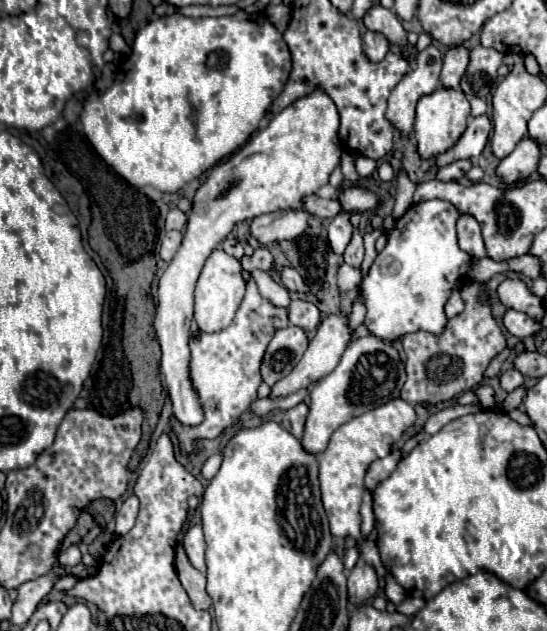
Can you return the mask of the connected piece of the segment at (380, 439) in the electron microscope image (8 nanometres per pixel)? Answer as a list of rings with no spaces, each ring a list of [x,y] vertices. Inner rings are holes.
[[[394,398],[388,404],[382,404],[342,424],[332,434],[328,448],[322,454],[318,454],[322,502],[330,520],[330,532],[334,536],[360,538],[360,522],[362,522],[360,504],[364,492],[364,474],[374,460],[390,454],[390,446],[402,436],[402,432],[410,424],[414,424],[414,420],[416,420],[414,406],[402,398]]]

